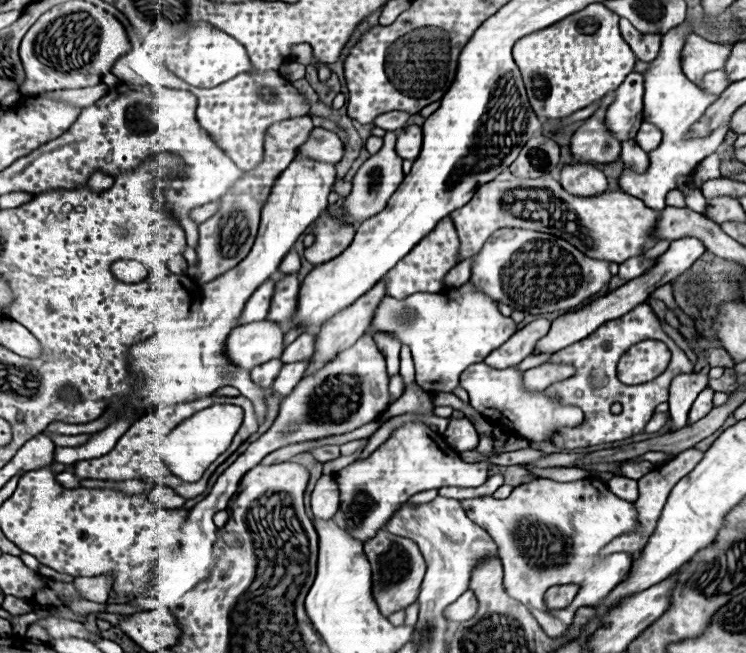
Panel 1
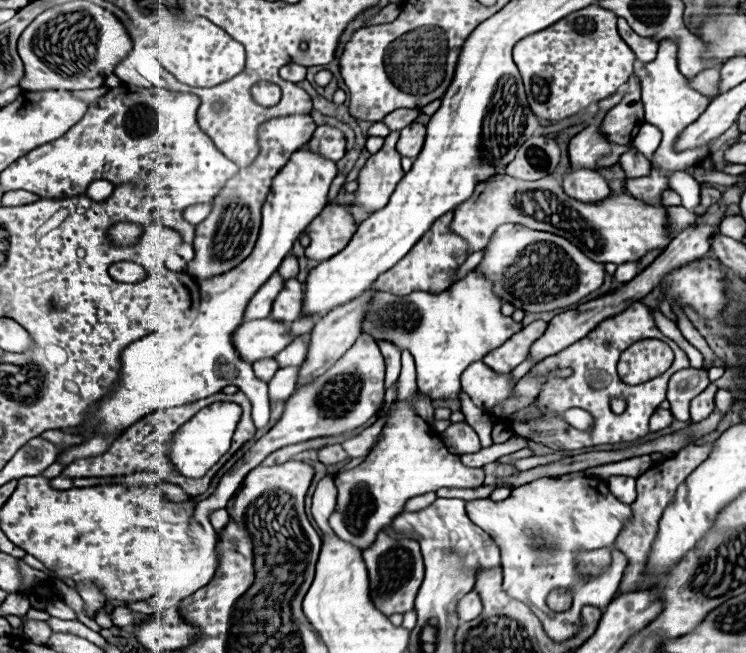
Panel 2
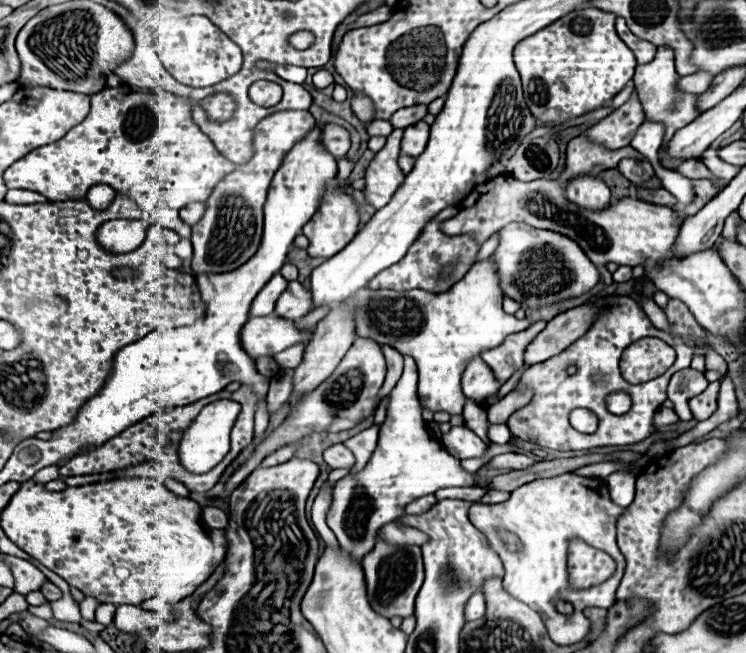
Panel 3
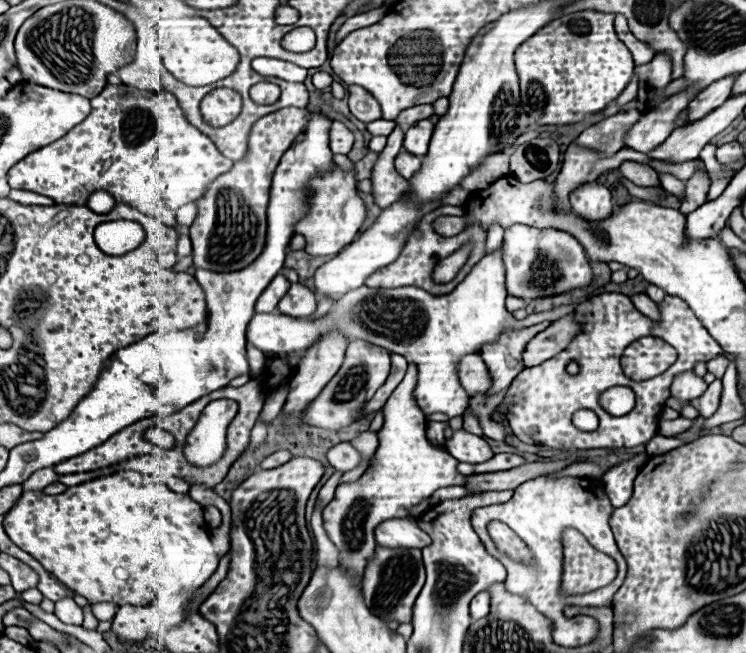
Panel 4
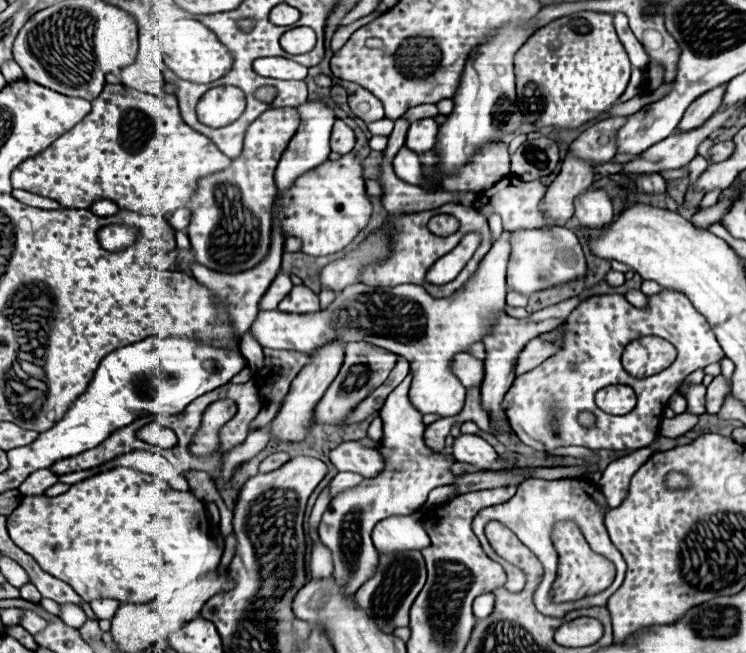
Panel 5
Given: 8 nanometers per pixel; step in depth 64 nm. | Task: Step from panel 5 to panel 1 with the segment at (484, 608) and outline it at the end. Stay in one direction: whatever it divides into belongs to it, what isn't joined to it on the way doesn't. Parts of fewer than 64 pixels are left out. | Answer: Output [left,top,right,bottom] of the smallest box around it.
[444,590,478,622]

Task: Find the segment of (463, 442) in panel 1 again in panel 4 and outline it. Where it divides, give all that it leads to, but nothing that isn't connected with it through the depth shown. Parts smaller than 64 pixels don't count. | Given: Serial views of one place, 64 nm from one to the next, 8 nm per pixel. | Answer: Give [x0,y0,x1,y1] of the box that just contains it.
[446,430,494,464]

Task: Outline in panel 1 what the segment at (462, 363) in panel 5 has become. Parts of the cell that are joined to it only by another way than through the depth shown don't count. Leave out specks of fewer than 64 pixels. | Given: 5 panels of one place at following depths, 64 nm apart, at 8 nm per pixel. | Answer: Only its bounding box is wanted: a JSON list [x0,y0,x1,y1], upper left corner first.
[460,362,584,442]

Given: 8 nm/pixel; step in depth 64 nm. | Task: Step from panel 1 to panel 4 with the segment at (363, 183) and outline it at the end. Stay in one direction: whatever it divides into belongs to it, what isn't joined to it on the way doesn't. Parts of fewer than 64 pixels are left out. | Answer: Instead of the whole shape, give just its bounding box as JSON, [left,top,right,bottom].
[370,124,410,208]

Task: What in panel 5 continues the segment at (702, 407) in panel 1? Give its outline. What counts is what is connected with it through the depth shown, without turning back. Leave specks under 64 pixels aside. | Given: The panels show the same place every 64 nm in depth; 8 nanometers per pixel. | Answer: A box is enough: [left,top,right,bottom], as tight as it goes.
[706,374,728,414]

